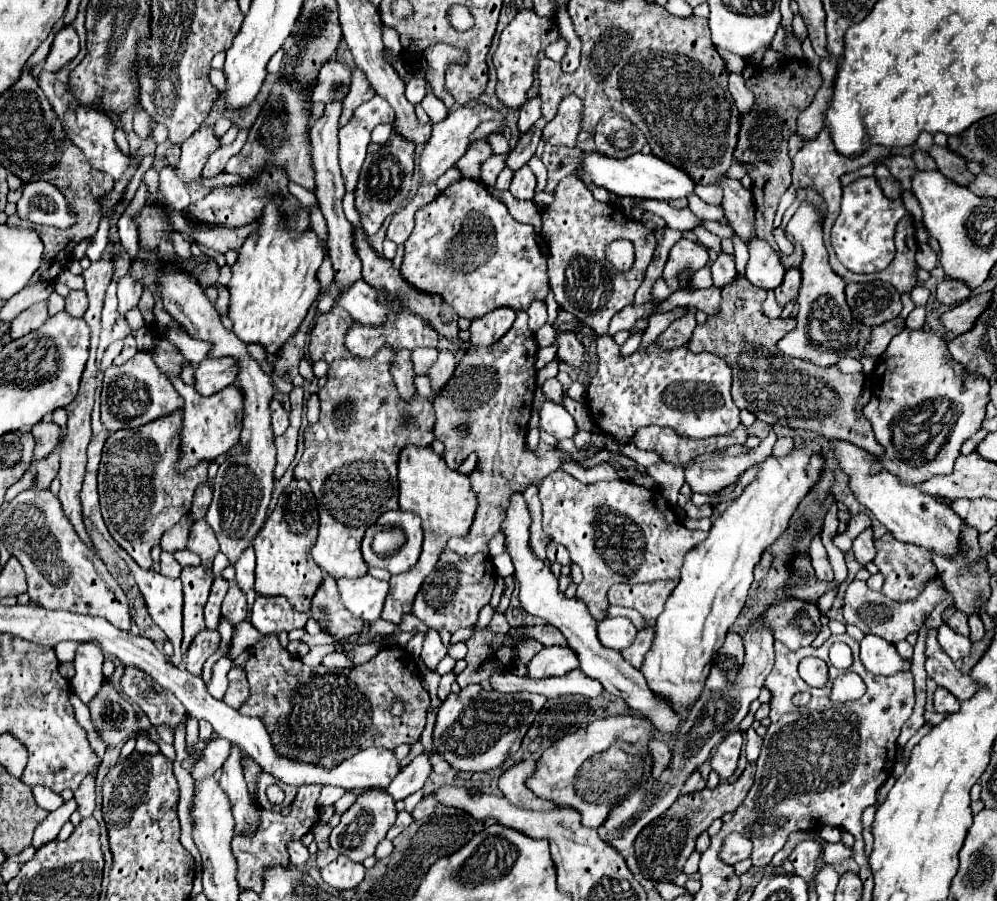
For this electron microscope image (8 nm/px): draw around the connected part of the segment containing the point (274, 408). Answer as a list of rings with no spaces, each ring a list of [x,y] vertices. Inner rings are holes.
[[[278,400],[270,402],[270,412],[272,412],[272,432],[278,436],[278,434],[282,434],[282,430],[286,430],[288,412],[282,408],[282,404]]]

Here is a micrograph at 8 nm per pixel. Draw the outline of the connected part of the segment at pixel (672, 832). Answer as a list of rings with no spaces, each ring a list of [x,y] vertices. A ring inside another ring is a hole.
[[[748,764],[742,776],[736,782],[722,782],[714,790],[704,788],[694,794],[680,796],[676,804],[666,810],[660,818],[656,818],[652,824],[648,824],[636,838],[634,848],[636,848],[636,860],[640,870],[644,872],[646,878],[654,882],[672,882],[676,872],[682,872],[684,862],[690,858],[696,846],[696,838],[722,814],[734,812],[740,804],[742,798],[746,798],[746,790],[750,790],[750,782],[754,782],[754,766]],[[666,872],[666,874],[664,874]]]

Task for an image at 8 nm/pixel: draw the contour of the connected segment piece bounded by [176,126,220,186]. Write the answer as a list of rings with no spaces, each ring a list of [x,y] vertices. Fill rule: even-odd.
[[[212,126],[202,128],[194,132],[184,144],[182,144],[182,154],[176,164],[176,174],[178,178],[184,180],[188,186],[190,182],[198,180],[202,176],[202,168],[208,160],[208,156],[220,146],[220,138],[212,134]]]

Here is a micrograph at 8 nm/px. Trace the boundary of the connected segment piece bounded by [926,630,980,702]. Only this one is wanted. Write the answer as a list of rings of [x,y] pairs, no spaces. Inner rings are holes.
[[[928,630],[926,634],[926,672],[938,686],[950,690],[960,702],[972,698],[980,690],[980,684],[970,674],[956,670],[950,656],[938,644],[936,630]]]

